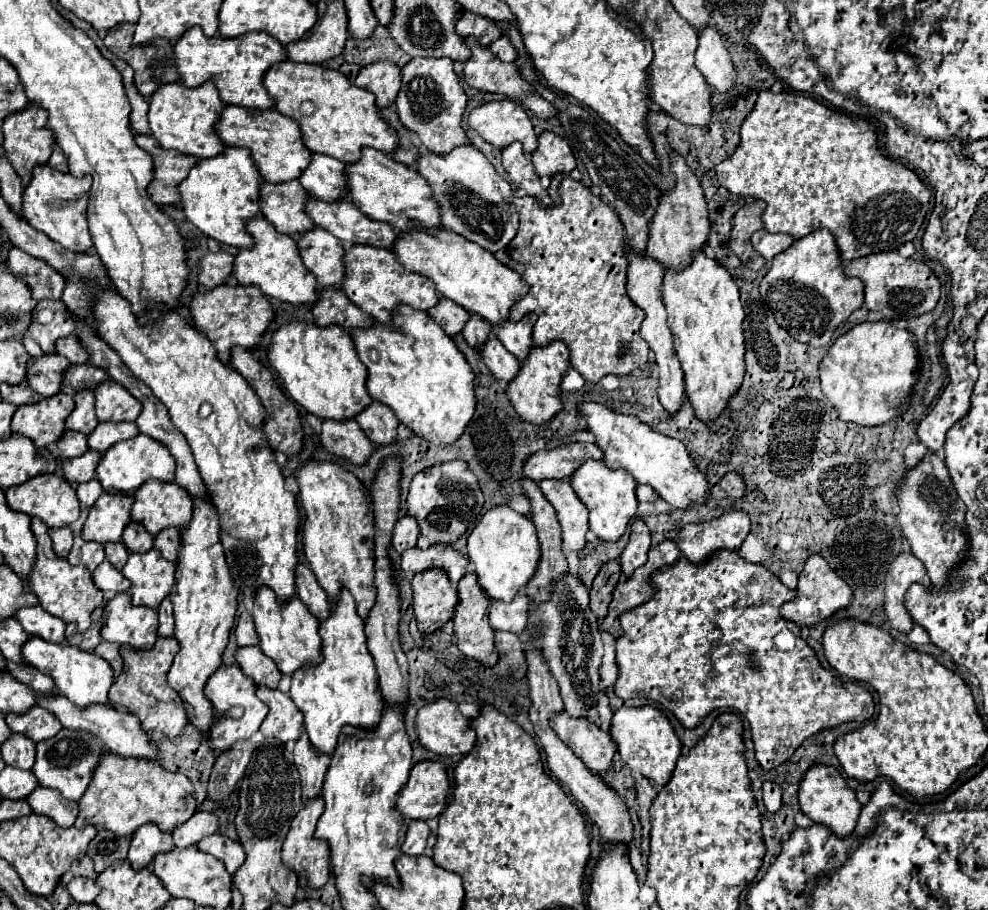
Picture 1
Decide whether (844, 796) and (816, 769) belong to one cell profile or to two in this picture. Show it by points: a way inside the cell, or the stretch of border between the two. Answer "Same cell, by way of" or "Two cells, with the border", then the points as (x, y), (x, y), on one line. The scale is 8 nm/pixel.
Same cell, by way of (822, 786), (813, 783)

